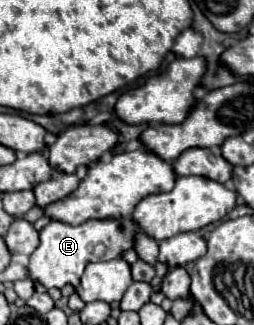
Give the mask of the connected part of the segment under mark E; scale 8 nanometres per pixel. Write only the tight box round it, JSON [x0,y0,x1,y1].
[28,217,138,289]

